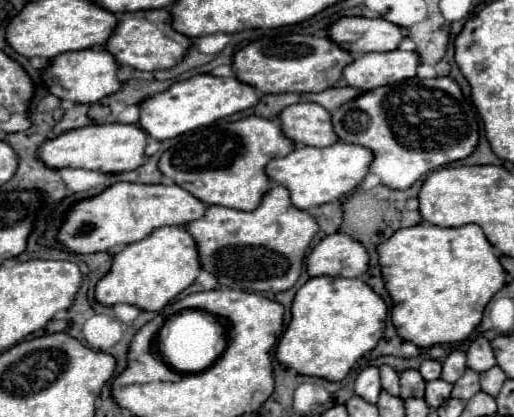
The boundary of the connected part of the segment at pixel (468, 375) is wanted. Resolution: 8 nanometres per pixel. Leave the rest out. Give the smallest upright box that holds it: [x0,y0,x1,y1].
[452,369,480,401]

